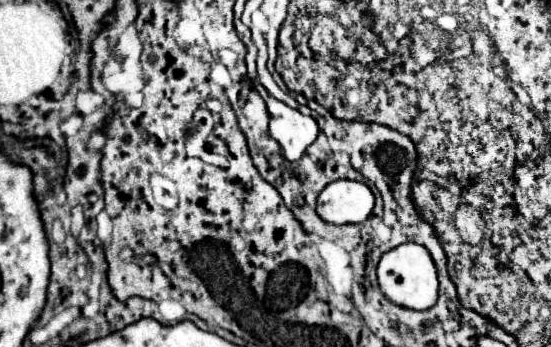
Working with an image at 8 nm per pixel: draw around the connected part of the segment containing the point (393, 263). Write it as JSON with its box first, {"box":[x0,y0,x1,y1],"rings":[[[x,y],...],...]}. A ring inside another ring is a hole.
{"box":[378,242,438,310],"rings":[[[406,242],[396,246],[394,250],[386,252],[380,258],[378,264],[378,282],[380,282],[380,290],[384,292],[384,296],[404,308],[412,308],[412,310],[428,310],[436,304],[438,300],[438,274],[436,274],[436,264],[430,256],[430,252],[416,244],[416,242]]]}

